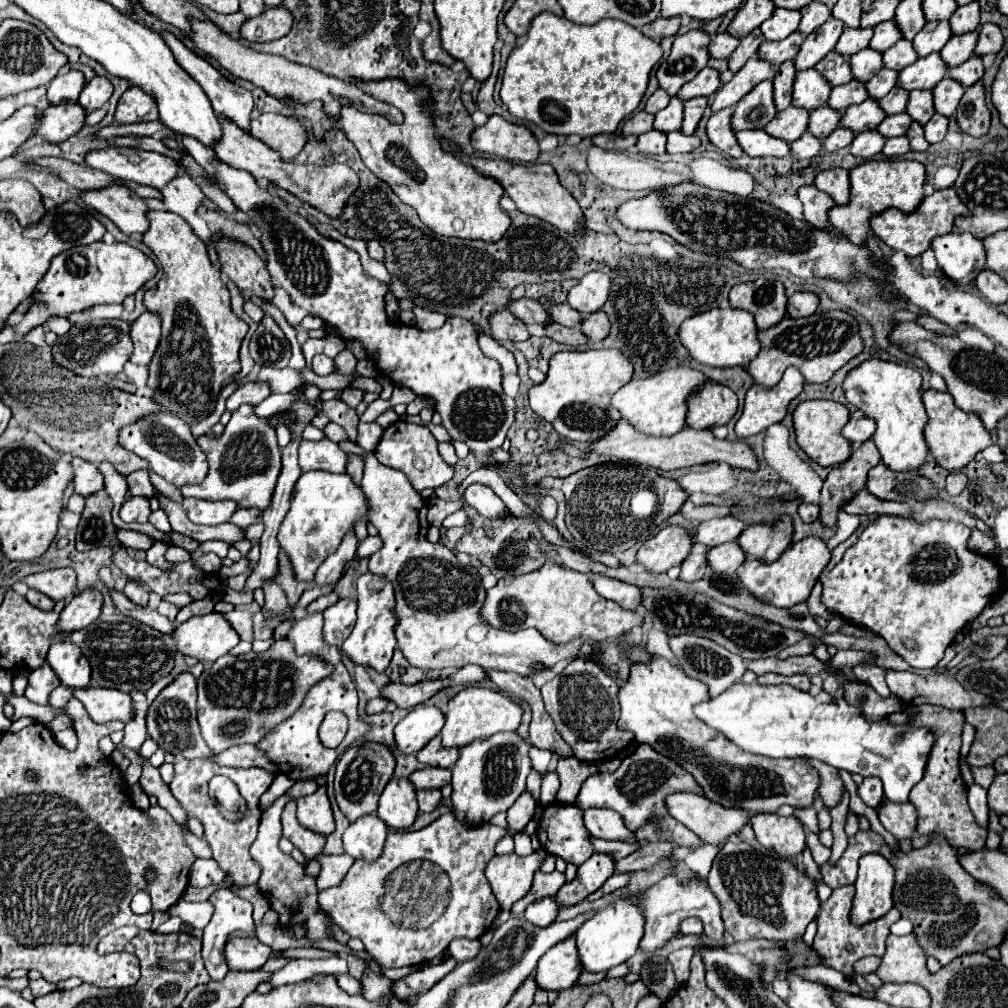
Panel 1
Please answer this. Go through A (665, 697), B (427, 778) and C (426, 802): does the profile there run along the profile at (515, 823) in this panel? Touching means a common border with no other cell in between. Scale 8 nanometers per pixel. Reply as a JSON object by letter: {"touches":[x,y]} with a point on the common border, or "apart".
{"A":"apart","B":"apart","C":"apart"}

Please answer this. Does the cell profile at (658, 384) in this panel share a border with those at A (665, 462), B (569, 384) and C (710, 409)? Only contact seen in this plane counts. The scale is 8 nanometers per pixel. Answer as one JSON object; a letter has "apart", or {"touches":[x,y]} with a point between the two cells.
{"A":{"touches":[649,433]},"B":{"touches":[613,395]},"C":{"touches":[690,397]}}

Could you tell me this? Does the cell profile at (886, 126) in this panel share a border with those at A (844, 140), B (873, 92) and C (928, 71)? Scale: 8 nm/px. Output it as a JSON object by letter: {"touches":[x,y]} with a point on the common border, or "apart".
{"A":"apart","B":"apart","C":"apart"}

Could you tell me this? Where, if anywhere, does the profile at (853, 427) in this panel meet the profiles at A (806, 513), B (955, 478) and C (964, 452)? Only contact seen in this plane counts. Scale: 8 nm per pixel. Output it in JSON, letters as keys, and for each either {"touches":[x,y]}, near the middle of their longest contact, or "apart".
{"A":"apart","B":"apart","C":"apart"}

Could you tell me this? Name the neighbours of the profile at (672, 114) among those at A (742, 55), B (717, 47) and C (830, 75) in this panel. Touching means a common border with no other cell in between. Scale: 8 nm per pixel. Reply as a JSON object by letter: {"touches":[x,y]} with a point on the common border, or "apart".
{"A":"apart","B":"apart","C":"apart"}

